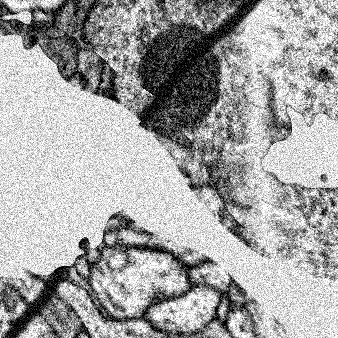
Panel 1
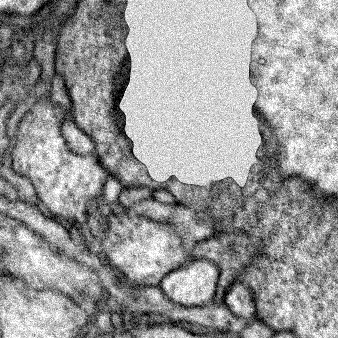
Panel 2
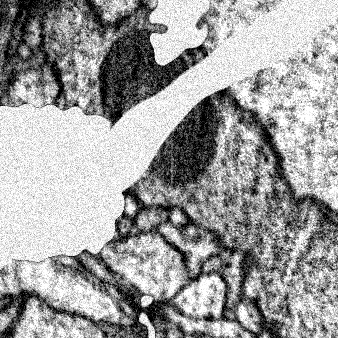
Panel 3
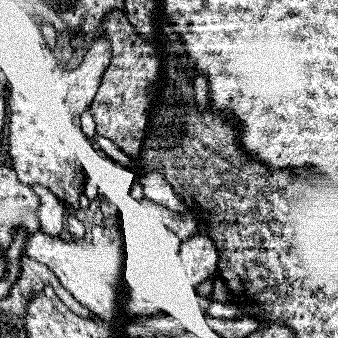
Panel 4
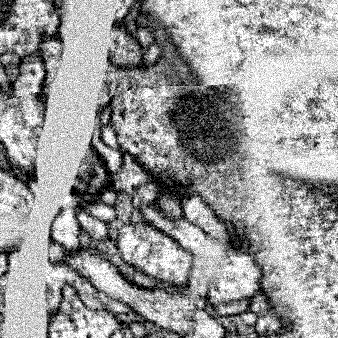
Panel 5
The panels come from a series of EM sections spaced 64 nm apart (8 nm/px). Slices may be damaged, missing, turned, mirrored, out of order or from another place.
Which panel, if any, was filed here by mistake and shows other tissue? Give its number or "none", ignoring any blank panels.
none

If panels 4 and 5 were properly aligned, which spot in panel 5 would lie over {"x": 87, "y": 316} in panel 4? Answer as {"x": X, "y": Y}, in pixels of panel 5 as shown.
{"x": 105, "y": 311}

